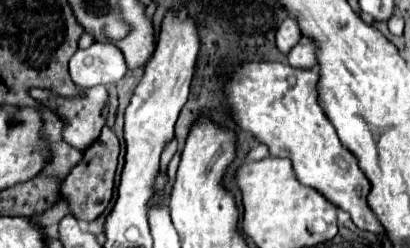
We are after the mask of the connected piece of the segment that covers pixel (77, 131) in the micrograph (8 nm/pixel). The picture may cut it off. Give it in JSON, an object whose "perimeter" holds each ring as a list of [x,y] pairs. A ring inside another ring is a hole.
{"perimeter":[[[96,86],[96,88],[88,88],[82,90],[84,94],[78,98],[56,98],[56,94],[52,90],[44,90],[44,88],[32,88],[30,96],[34,100],[44,102],[46,108],[50,108],[54,114],[58,114],[60,118],[64,118],[64,132],[62,132],[62,140],[68,142],[72,148],[76,150],[86,150],[88,146],[92,146],[92,142],[96,142],[96,138],[100,136],[100,130],[104,126],[104,118],[102,118],[102,108],[108,100],[108,92],[104,86]]]}

